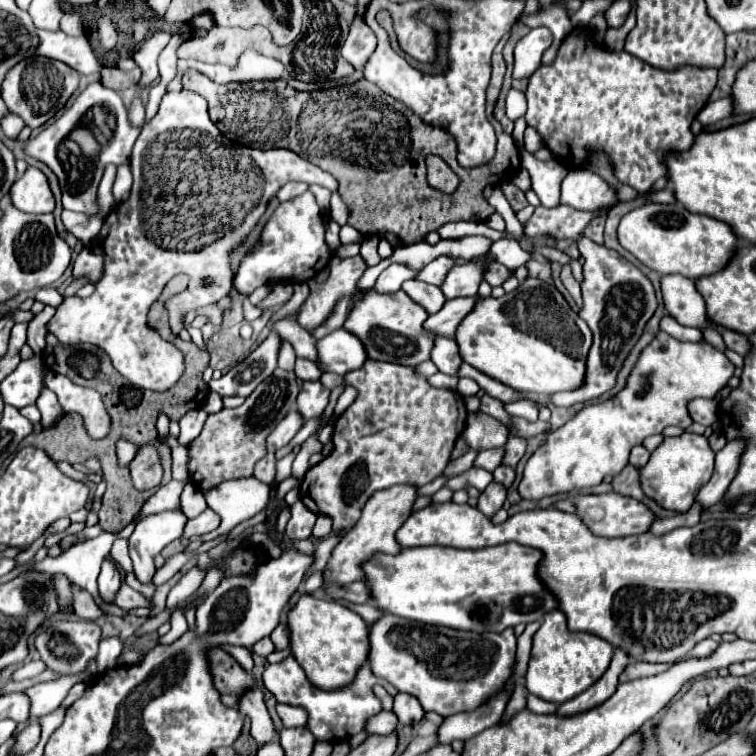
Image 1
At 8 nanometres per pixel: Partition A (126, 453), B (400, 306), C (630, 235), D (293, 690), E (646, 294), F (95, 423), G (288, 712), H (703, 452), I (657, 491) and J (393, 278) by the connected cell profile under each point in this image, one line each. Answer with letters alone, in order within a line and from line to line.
A
B
C
D
E
F
G
H I
J

